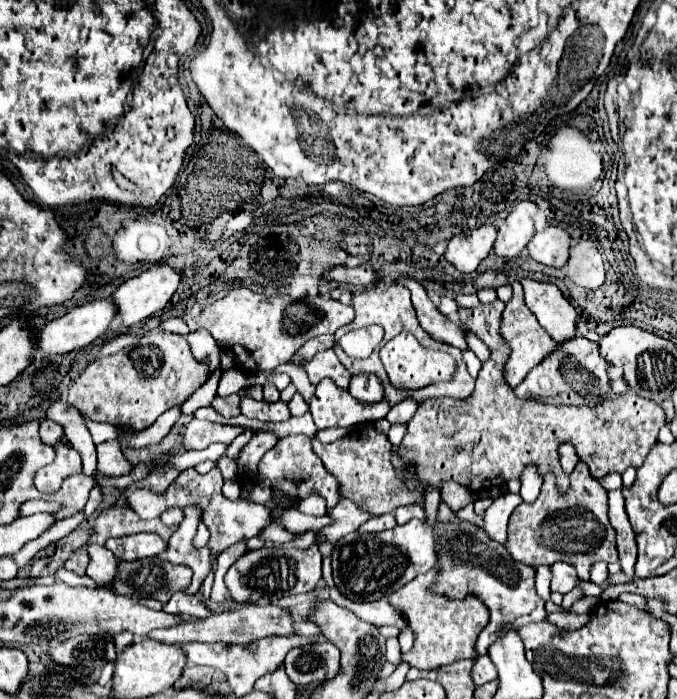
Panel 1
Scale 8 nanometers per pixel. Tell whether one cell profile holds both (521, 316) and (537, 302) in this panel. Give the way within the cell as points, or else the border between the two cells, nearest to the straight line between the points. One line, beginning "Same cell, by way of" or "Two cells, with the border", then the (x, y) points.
Two cells, with the border (520, 281), (525, 294), (526, 306), (536, 316), (540, 326), (548, 332), (552, 340), (556, 341), (557, 345)

